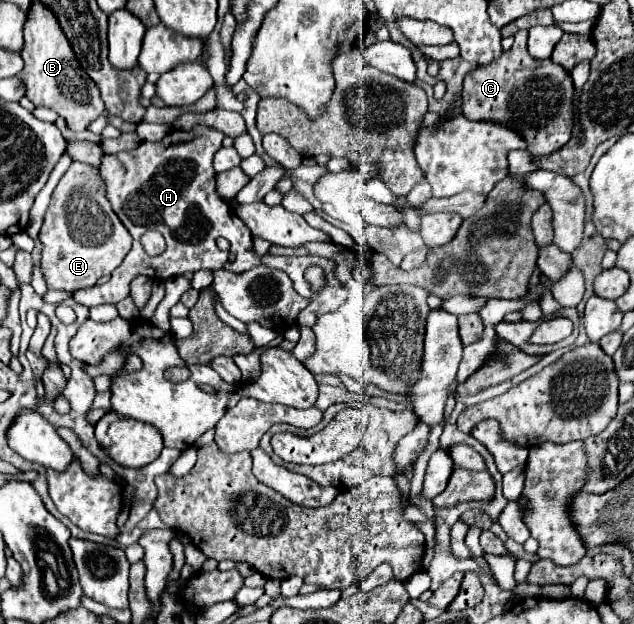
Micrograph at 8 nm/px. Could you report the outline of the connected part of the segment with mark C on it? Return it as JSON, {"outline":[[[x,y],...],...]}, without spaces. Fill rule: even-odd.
{"outline":[[[518,31],[514,35],[514,45],[506,51],[500,59],[492,61],[486,67],[476,67],[464,77],[464,91],[462,91],[462,113],[472,121],[498,121],[506,127],[522,133],[528,141],[528,151],[532,157],[544,157],[554,153],[556,149],[564,147],[572,137],[572,93],[574,85],[570,75],[564,67],[556,65],[554,61],[536,61],[530,57],[526,49],[528,31]]]}

